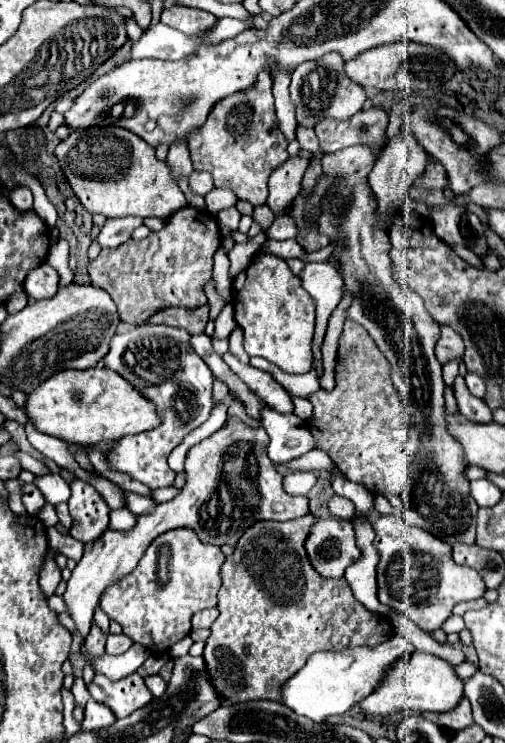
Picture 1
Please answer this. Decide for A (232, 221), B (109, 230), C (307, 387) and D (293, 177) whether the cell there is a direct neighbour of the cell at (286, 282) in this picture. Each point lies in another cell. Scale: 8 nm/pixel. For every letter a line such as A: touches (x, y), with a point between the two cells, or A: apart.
A: apart
B: apart
C: touches (280, 367)
D: apart

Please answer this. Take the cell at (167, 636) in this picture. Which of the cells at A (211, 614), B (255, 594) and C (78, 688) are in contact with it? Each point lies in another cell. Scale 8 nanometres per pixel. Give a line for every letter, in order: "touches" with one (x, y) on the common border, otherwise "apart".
A: touches (200, 611)
B: touches (221, 581)
C: apart

